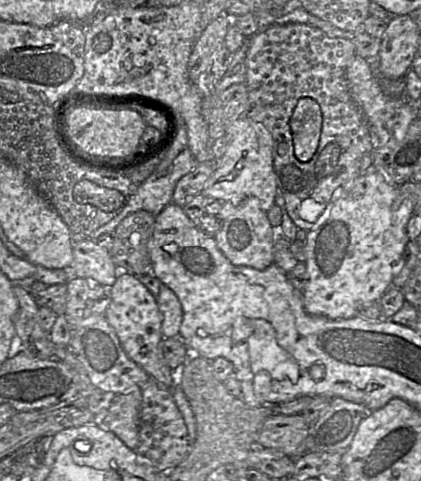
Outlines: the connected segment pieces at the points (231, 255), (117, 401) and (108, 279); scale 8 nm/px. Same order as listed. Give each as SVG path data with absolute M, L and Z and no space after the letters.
M248 196L238 204L222 202L221 209L215 216L220 227L213 238L218 249L233 265L263 270L273 263L273 227L266 212L261 209L258 198Z
M142 389L112 395L104 427L116 434L126 446L136 450L139 445L140 406Z
M87 238L73 242L73 260L67 268L71 277L92 279L102 285L112 286L117 278L117 268L109 251L99 246L96 239Z

